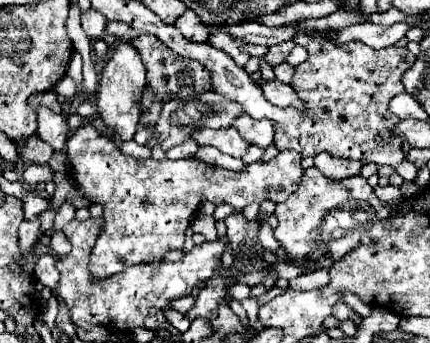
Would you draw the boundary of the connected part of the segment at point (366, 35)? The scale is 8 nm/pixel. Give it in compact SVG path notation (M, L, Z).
M359 23L359 25L351 25L347 29L337 31L335 37L337 37L337 43L361 41L361 43L373 47L373 49L383 49L383 47L391 47L399 39L403 39L409 29L411 29L409 23L395 23L391 27L371 25L371 23Z

